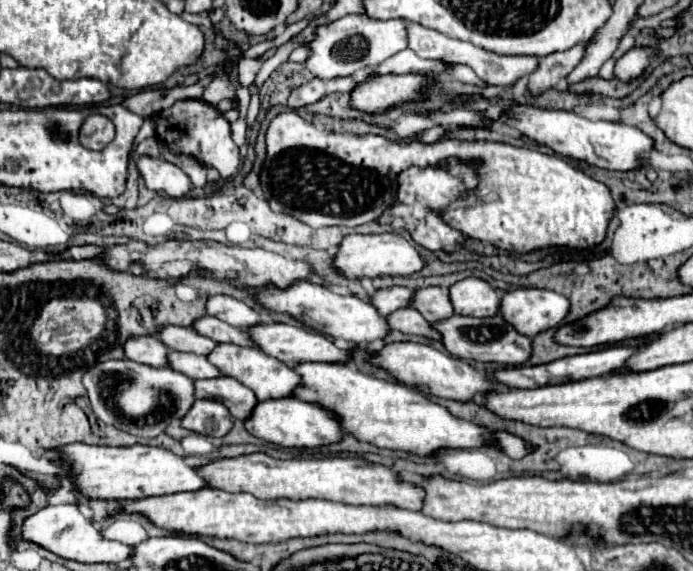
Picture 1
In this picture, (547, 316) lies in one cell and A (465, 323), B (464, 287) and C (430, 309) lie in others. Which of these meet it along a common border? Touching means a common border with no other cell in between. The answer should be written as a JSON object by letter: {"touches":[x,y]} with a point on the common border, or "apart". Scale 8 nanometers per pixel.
{"A":{"touches":[513,326]},"B":{"touches":[499,304]},"C":"apart"}

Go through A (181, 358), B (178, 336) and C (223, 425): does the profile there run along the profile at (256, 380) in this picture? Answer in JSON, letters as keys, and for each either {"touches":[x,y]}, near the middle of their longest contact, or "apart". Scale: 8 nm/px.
{"A":{"touches":[215,365]},"B":{"touches":[213,350]},"C":"apart"}

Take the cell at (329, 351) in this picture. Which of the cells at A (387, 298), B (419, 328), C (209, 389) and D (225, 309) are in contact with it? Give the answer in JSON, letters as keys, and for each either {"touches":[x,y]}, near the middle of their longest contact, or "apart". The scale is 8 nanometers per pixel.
{"A":"apart","B":"apart","C":"apart","D":{"touches":[256,326]}}

